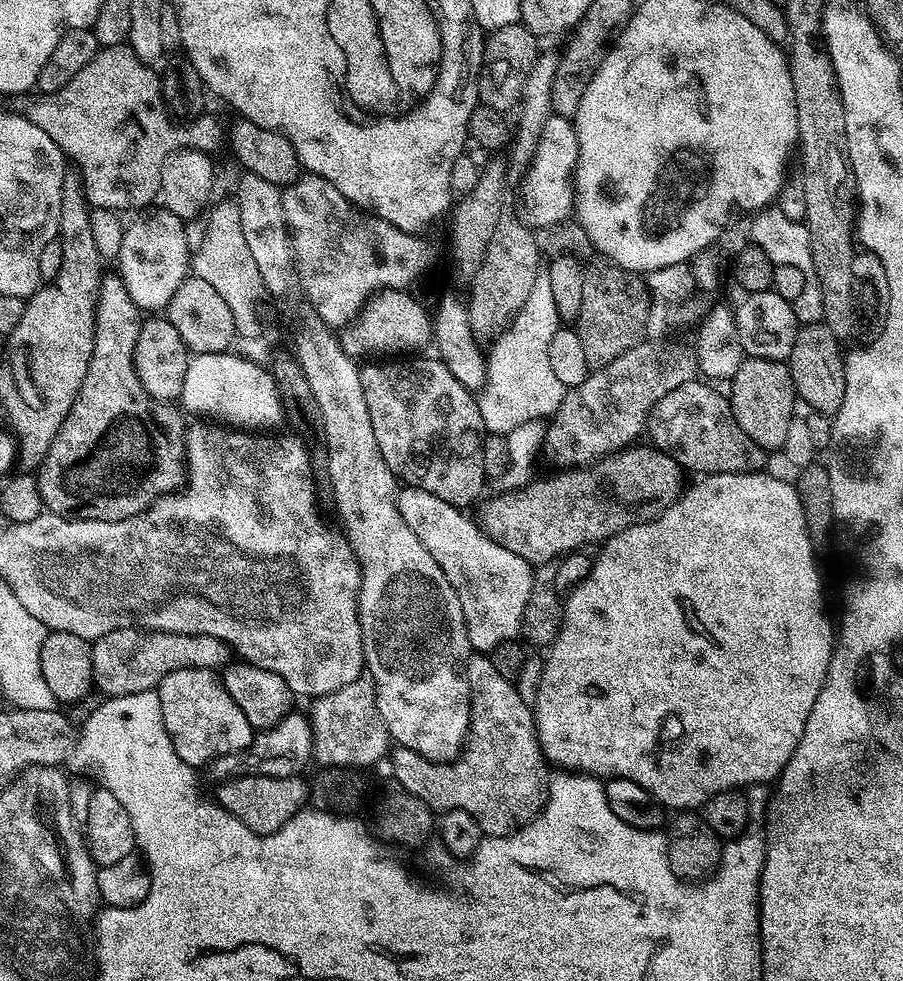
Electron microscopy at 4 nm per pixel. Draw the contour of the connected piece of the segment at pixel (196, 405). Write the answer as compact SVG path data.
M229 350L227 352L197 352L191 357L186 366L186 382L182 382L182 394L179 398L179 403L182 405L185 413L191 414L196 418L207 418L209 421L215 422L221 426L235 428L237 430L272 430L276 423L281 423L284 420L284 405L280 402L280 395L276 389L276 383L272 377L271 372L263 363L255 364L252 360L247 360L244 356L235 356L235 351Z

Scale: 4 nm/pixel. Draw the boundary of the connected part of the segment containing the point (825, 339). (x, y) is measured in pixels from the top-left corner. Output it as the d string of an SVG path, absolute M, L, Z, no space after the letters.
M817 322L799 329L794 338L794 346L786 361L792 381L796 387L797 397L804 400L813 412L821 412L829 418L835 417L842 406L846 394L845 353L840 353L841 341L828 328L827 324Z

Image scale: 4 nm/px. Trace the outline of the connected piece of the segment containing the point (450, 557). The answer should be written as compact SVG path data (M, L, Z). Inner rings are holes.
M405 487L403 491L395 497L398 514L402 522L410 526L414 538L418 538L430 558L434 558L446 582L454 590L462 610L469 649L480 654L491 654L499 644L515 641L524 627L524 611L532 589L533 565L527 564L518 554L508 556L510 550L505 550L504 560L500 560L501 544L494 541L488 544L490 537L483 527L472 532L472 527L477 524L475 519L470 521L468 528L464 528L465 513L450 506L450 502L442 502L442 498L434 498L434 494L421 488ZM444 512L452 512L452 524L456 524L456 528L448 528L448 524L440 520Z

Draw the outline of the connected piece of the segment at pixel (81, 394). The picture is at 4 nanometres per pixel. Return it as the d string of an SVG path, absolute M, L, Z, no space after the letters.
M108 274L100 281L100 294L96 297L96 333L94 334L94 350L90 358L90 366L86 370L86 378L82 378L82 390L78 390L78 398L74 398L74 406L70 406L70 414L66 414L66 422L58 430L43 464L38 469L36 485L40 488L40 498L47 511L55 512L57 516L67 516L77 520L125 520L131 516L139 516L155 500L173 495L185 487L188 475L188 452L184 448L186 435L186 416L175 403L153 400L150 394L138 382L138 374L134 366L134 346L138 342L138 330L142 323L141 309L130 298L123 280L119 275Z

